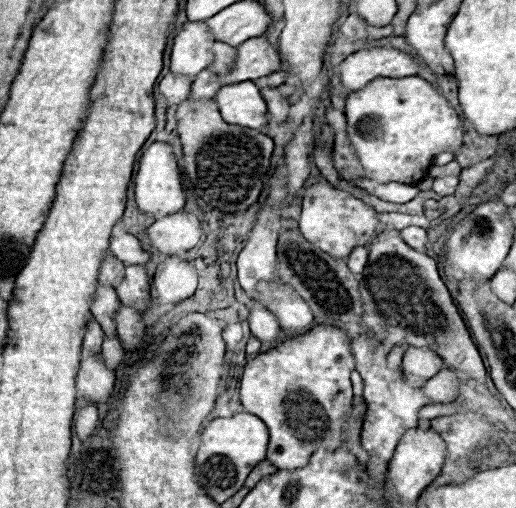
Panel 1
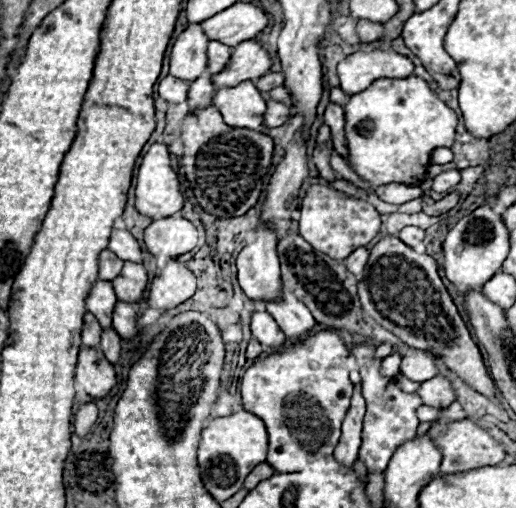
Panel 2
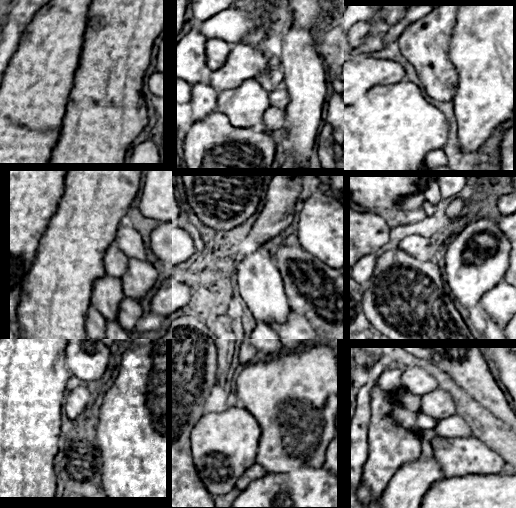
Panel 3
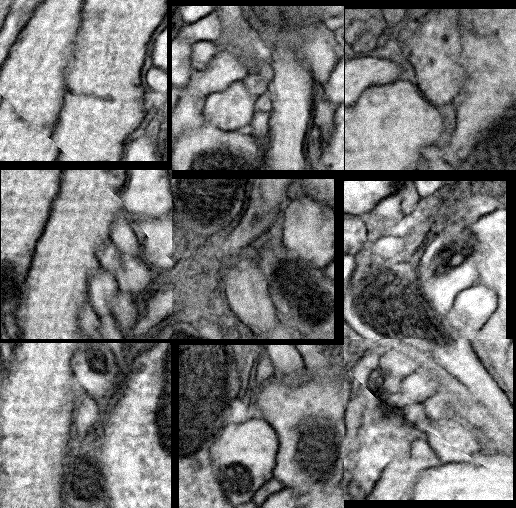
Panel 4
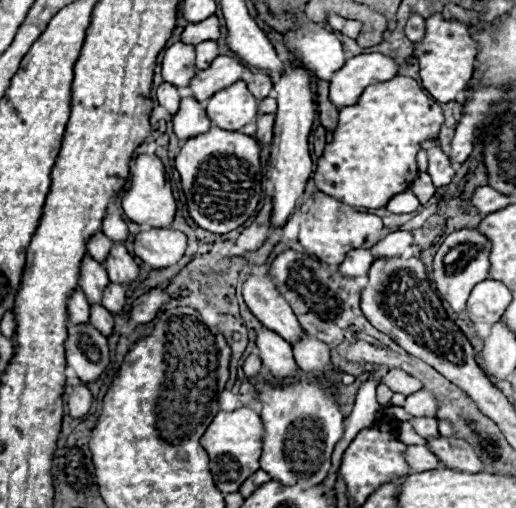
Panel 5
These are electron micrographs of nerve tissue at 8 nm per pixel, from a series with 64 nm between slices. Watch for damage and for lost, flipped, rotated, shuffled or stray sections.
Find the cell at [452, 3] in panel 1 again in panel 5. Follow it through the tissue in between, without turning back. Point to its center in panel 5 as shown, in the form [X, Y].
[447, 55]

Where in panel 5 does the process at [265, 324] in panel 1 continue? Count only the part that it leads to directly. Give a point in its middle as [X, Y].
[275, 353]

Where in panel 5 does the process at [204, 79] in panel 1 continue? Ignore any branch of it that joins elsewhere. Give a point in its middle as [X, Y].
[192, 120]

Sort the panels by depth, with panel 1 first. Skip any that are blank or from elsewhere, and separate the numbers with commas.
1, 2, 3, 4, 5

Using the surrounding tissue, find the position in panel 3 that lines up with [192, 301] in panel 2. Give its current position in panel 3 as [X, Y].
[191, 307]

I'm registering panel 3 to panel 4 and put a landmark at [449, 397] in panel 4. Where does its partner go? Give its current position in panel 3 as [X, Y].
[464, 420]

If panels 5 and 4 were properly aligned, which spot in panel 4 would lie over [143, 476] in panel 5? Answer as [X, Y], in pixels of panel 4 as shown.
[147, 484]

